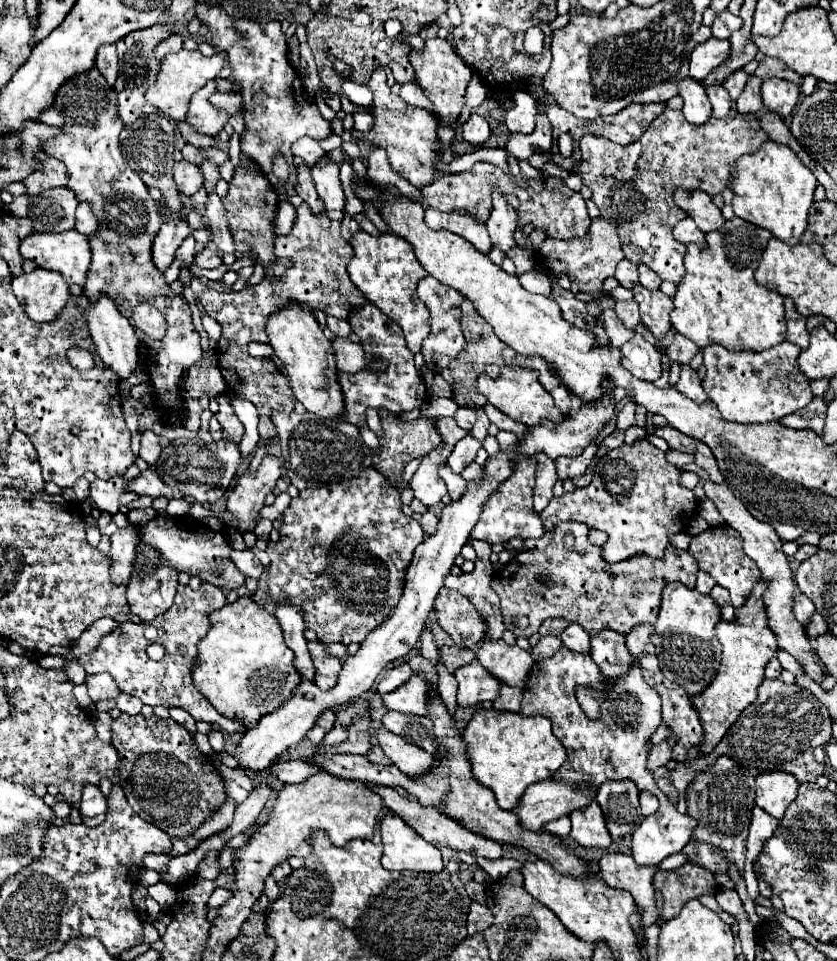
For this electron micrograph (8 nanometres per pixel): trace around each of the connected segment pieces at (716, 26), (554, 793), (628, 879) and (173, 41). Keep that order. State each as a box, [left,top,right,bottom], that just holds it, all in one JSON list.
[[712,11,742,39],[514,779,596,831],[598,853,660,925],[156,35,182,59]]

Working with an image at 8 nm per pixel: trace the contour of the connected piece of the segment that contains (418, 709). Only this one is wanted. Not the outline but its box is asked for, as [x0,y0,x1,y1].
[382,675,432,715]

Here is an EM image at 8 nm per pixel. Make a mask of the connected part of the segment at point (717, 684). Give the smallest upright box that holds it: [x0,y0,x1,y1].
[692,581,778,755]

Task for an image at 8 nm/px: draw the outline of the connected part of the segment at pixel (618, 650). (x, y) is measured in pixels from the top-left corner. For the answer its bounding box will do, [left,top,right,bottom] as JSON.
[590,629,634,681]

